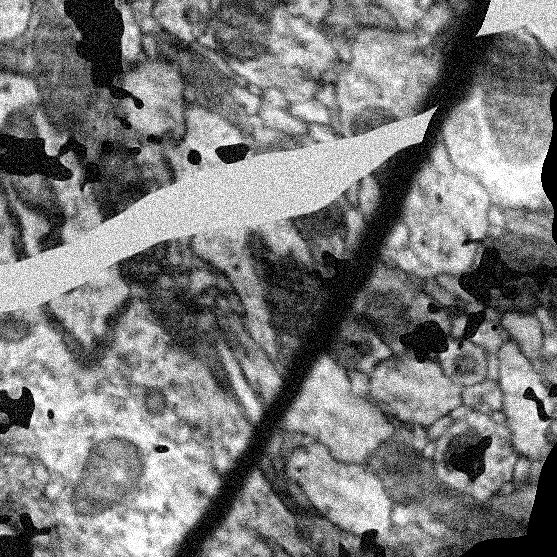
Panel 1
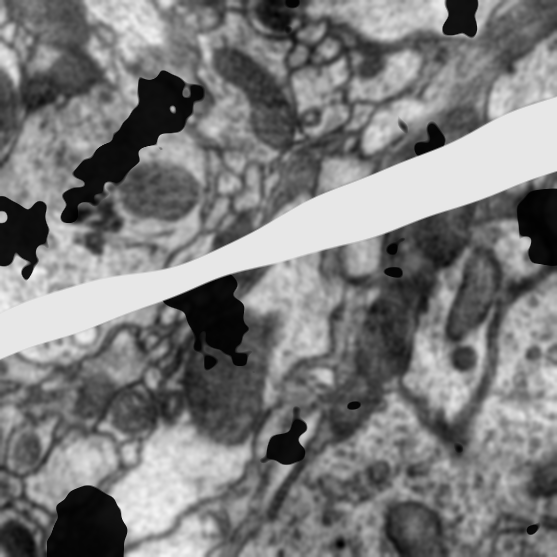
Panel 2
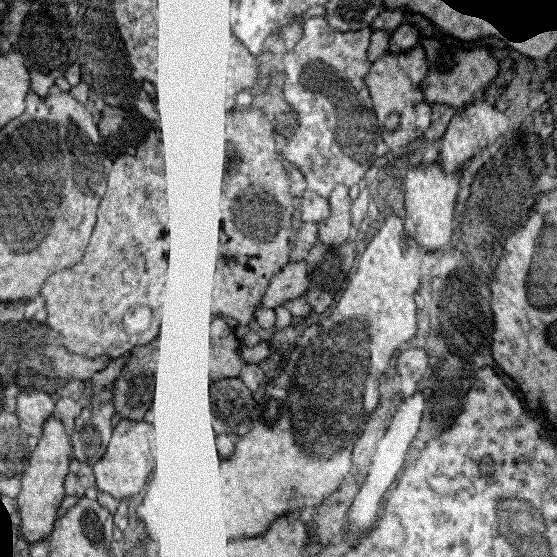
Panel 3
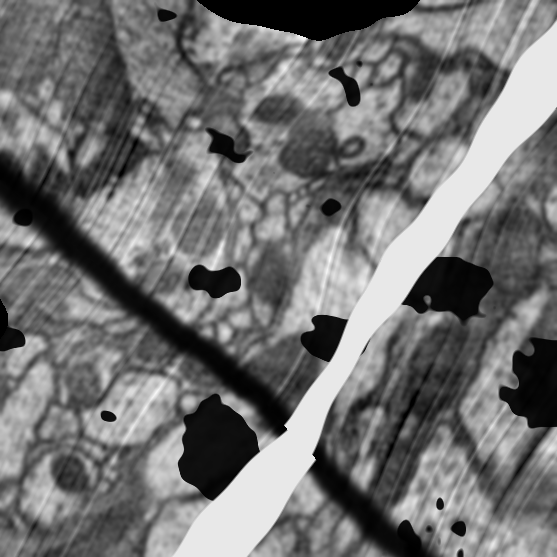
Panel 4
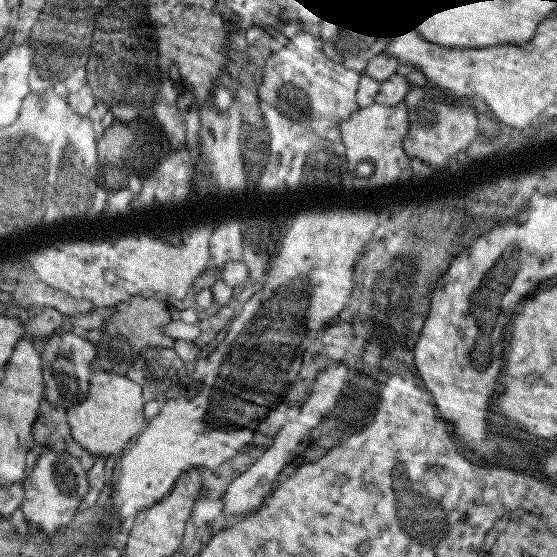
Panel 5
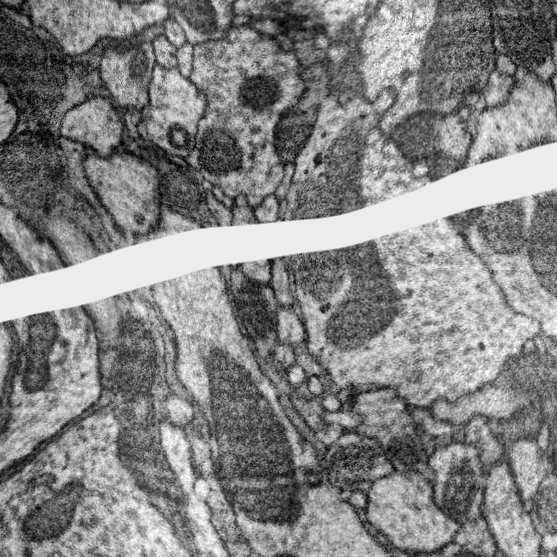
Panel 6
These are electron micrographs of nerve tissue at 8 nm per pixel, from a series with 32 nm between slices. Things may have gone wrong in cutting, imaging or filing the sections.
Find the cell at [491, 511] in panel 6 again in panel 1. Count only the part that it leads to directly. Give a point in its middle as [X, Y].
[528, 409]

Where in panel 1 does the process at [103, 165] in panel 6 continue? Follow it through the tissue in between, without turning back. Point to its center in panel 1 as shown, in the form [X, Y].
[151, 91]

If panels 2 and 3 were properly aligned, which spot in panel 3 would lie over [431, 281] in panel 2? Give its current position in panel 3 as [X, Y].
[498, 248]

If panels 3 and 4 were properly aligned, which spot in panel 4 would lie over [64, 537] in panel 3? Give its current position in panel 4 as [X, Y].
[36, 485]

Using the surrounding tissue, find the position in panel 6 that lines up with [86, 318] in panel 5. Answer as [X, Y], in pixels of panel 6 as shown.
[440, 424]

